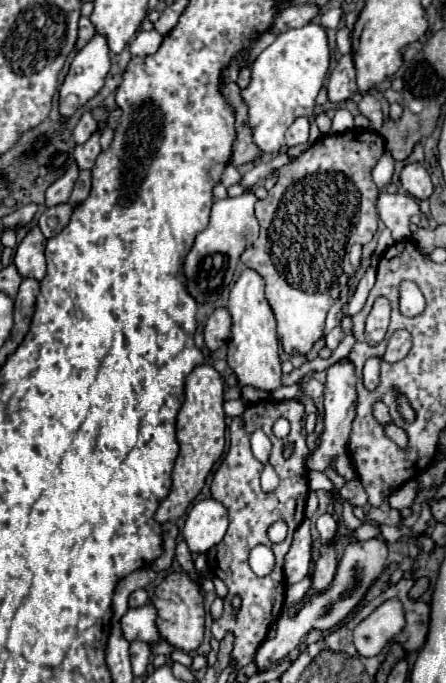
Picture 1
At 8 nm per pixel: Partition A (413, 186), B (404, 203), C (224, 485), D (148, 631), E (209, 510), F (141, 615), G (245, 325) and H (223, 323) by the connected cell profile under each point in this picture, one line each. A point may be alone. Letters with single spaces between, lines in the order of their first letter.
A
B
C
D F
E
G
H

